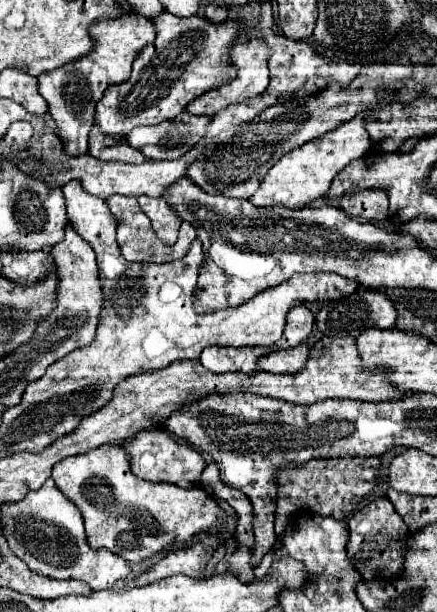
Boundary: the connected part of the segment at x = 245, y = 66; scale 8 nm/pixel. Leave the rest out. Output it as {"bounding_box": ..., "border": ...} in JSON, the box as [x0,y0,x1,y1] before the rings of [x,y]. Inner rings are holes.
{"bounding_box":[187,40,271,114],"border":[[[249,40],[245,44],[235,44],[231,50],[231,60],[237,68],[237,78],[221,88],[213,88],[211,92],[193,100],[187,106],[187,112],[191,112],[191,114],[217,114],[219,110],[227,108],[229,104],[243,102],[247,98],[255,98],[255,96],[263,94],[263,90],[269,86],[269,68],[267,68],[269,58],[271,58],[271,48],[263,40]]]}

